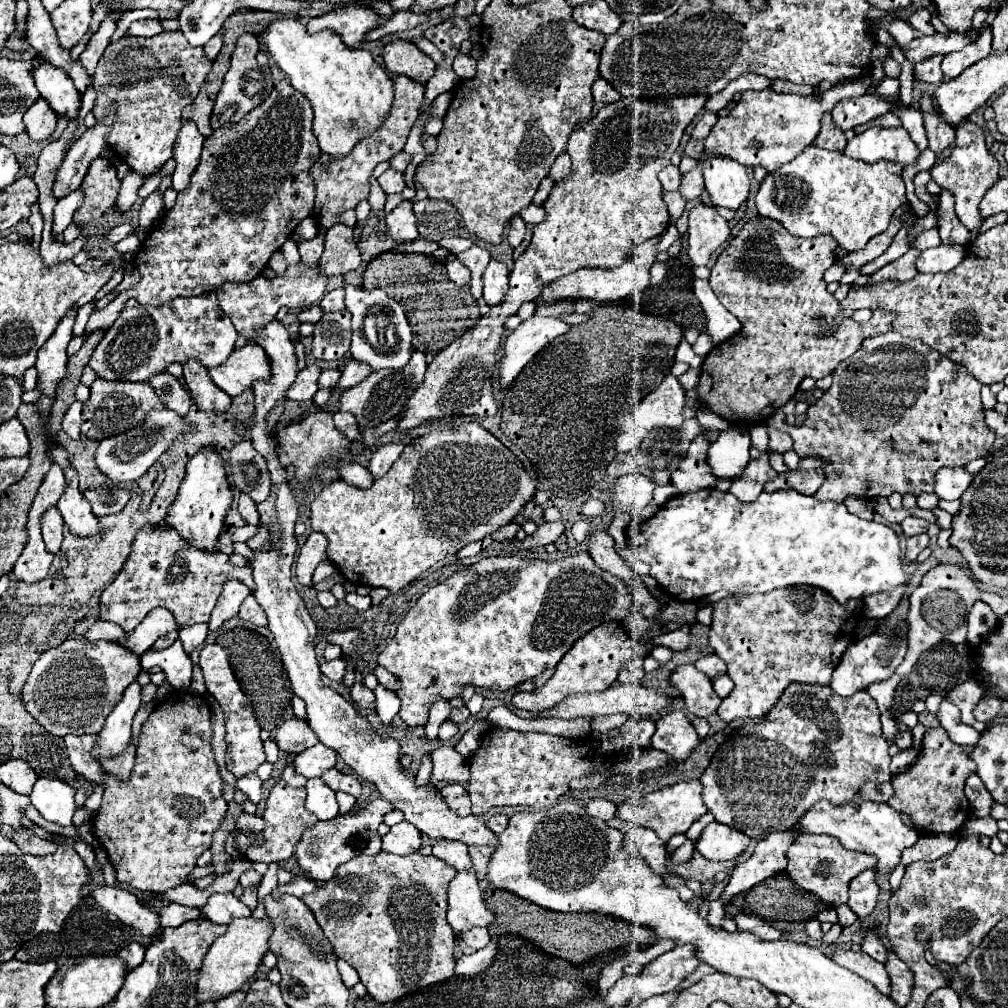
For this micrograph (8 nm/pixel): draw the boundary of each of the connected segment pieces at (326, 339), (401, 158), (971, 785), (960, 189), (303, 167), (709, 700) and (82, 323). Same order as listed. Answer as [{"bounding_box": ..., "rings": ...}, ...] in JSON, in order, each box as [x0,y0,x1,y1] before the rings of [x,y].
[{"bounding_box":[312,311,350,361],"rings":[[[348,311],[340,313],[326,313],[314,331],[312,353],[320,361],[336,361],[342,359],[350,349],[350,317]]]},{"bounding_box":[390,151,412,173],"rings":[[[400,151],[398,155],[394,155],[394,157],[390,159],[390,165],[392,165],[392,169],[396,169],[396,171],[404,173],[404,169],[410,165],[410,161],[412,161],[412,155],[408,155],[408,153]]]},{"bounding_box":[966,775,994,817],"rings":[[[978,775],[968,777],[968,781],[966,781],[966,797],[968,797],[970,807],[972,807],[976,817],[986,817],[986,815],[992,813],[994,799],[988,793],[988,789],[984,787],[984,783],[980,781]]]},{"bounding_box":[932,121,1000,231],"rings":[[[964,121],[960,123],[960,127],[956,127],[956,145],[950,157],[932,167],[932,179],[952,193],[955,199],[955,213],[970,231],[978,229],[978,225],[982,223],[980,215],[976,215],[976,203],[980,203],[984,193],[1000,179],[998,169],[998,161],[990,155],[984,143],[984,131],[972,121]]]},{"bounding_box":[130,81,320,305],"rings":[[[280,81],[274,85],[272,93],[252,111],[248,113],[240,123],[236,123],[234,127],[230,129],[220,129],[220,131],[214,131],[206,141],[204,141],[204,147],[202,147],[202,161],[196,169],[196,173],[192,175],[192,183],[188,187],[188,191],[184,193],[178,193],[178,199],[176,199],[176,205],[172,211],[166,211],[166,215],[162,217],[162,221],[150,229],[146,241],[142,243],[140,251],[136,253],[134,257],[134,265],[136,269],[142,273],[142,281],[130,289],[132,297],[138,299],[138,303],[142,305],[162,305],[170,299],[176,299],[176,297],[194,297],[194,295],[202,295],[204,291],[210,291],[210,289],[216,289],[220,287],[220,283],[224,281],[234,281],[234,283],[244,283],[248,279],[254,279],[256,275],[260,275],[264,271],[264,267],[268,265],[268,259],[272,253],[276,253],[280,249],[280,245],[292,235],[294,227],[310,217],[310,211],[312,211],[312,203],[314,203],[314,181],[310,177],[310,169],[312,169],[312,163],[316,163],[320,157],[320,147],[316,143],[316,137],[312,135],[312,107],[308,105],[308,101],[296,93],[296,89],[288,83],[288,81]]]},{"bounding_box":[670,665,720,717],"rings":[[[682,665],[678,671],[670,675],[670,683],[680,691],[684,697],[686,709],[696,717],[710,717],[716,715],[720,705],[720,697],[712,689],[712,681],[696,671],[694,665]]]},{"bounding_box":[72,301,94,337],"rings":[[[94,301],[78,309],[78,313],[76,313],[76,323],[74,323],[74,329],[72,329],[72,335],[74,335],[74,337],[82,337],[82,335],[84,335],[84,329],[86,329],[86,323],[88,323],[88,317],[90,317],[92,309],[94,309]]]}]

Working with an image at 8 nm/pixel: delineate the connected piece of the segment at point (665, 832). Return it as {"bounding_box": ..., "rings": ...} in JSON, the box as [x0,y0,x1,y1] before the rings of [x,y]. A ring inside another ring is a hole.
{"bounding_box":[616,779,708,841],"rings":[[[694,779],[694,781],[688,781],[688,783],[676,783],[676,785],[664,787],[660,791],[648,793],[648,795],[644,795],[636,803],[624,801],[616,809],[616,817],[622,819],[622,821],[626,821],[626,823],[632,823],[634,827],[652,829],[660,839],[668,841],[676,833],[686,833],[694,821],[698,821],[702,815],[708,813],[708,809],[704,805],[700,793],[702,793],[700,779]]]}

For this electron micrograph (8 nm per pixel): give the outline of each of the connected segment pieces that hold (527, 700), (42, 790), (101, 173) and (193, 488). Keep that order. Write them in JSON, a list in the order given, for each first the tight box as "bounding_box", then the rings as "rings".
[{"bounding_box":[510,623,652,711],"rings":[[[606,623],[596,629],[592,629],[588,635],[584,635],[572,649],[562,657],[562,661],[556,665],[556,673],[538,689],[530,693],[516,693],[510,703],[518,709],[526,711],[542,711],[548,707],[554,707],[562,699],[576,695],[576,693],[594,693],[594,691],[604,691],[608,689],[614,681],[618,671],[634,659],[644,659],[648,657],[652,647],[642,647],[638,641],[628,637],[624,633],[624,627],[620,623]]]},{"bounding_box":[30,776,76,827],"rings":[[[39,776],[30,793],[30,801],[46,821],[70,827],[76,810],[75,793],[73,787],[60,779]]]},{"bounding_box":[74,157,120,225],"rings":[[[100,157],[94,159],[80,189],[86,193],[86,199],[74,217],[74,223],[78,225],[98,219],[106,209],[110,209],[116,203],[120,181],[116,177],[116,169],[112,167],[112,163]]]},{"bounding_box":[166,447,232,553],"rings":[[[204,447],[186,465],[186,477],[180,483],[176,501],[170,505],[166,513],[166,527],[176,529],[180,537],[186,539],[192,547],[208,553],[216,553],[218,537],[224,529],[224,521],[230,511],[230,505],[232,505],[232,489],[226,477],[224,461],[214,447]]]}]

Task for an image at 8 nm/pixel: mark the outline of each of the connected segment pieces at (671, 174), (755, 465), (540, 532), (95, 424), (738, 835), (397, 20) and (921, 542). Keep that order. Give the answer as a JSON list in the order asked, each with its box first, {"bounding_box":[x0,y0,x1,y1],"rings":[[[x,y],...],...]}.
[{"bounding_box":[660,165,682,191],"rings":[[[668,165],[664,171],[660,171],[660,181],[662,181],[664,191],[678,191],[680,179],[682,179],[682,175],[680,175],[678,167],[674,167],[674,165]]]},{"bounding_box":[729,455,778,501],"rings":[[[760,455],[760,459],[748,463],[742,477],[732,482],[729,491],[740,501],[754,501],[762,493],[764,483],[772,481],[776,475],[778,473],[770,467],[768,455]]]},{"bounding_box":[505,521,564,551],"rings":[[[554,521],[554,523],[544,523],[540,525],[532,535],[526,537],[526,541],[519,542],[516,540],[512,545],[508,545],[505,549],[514,551],[517,549],[532,549],[532,547],[540,547],[540,545],[548,545],[554,543],[560,535],[564,533],[564,523],[562,521]]]},{"bounding_box":[80,379,164,441],"rings":[[[96,379],[90,387],[90,399],[82,407],[82,427],[80,433],[88,439],[102,441],[106,437],[118,435],[118,431],[126,431],[128,427],[134,427],[136,423],[144,421],[144,415],[152,409],[164,409],[160,399],[156,399],[156,393],[148,383],[130,383],[130,381],[106,381]]]},{"bounding_box":[698,823,750,861],"rings":[[[708,823],[700,835],[698,851],[710,861],[736,861],[748,847],[750,837],[722,823]]]},{"bounding_box":[364,9,430,41],"rings":[[[410,9],[408,11],[400,11],[400,13],[394,13],[392,19],[386,19],[382,25],[370,29],[364,37],[364,41],[378,41],[382,39],[384,35],[390,35],[390,33],[398,33],[398,31],[408,31],[420,23],[426,23],[430,15],[416,15],[412,13]]]},{"bounding_box":[904,535,928,563],"rings":[[[916,535],[906,539],[906,551],[904,551],[904,561],[906,563],[916,563],[916,557],[920,555],[922,549],[928,547],[928,535]]]}]

